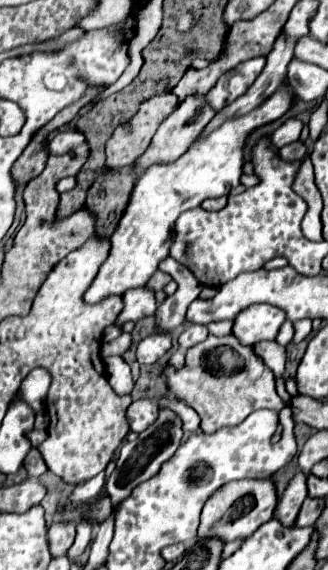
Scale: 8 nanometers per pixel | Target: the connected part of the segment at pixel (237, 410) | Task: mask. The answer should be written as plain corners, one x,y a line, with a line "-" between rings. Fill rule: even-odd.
208,335
206,341
188,349
186,363
180,369
174,369
172,365
164,367
168,391
196,409
196,413
202,419
200,429
204,433
214,433
220,427
242,423
252,411
258,411
258,409
272,409
280,413
284,409
284,401
276,393
272,371
264,367
262,375
256,381
250,381
248,359
258,359
254,353
254,347
240,345
234,335
224,335
224,337
-
228,355
244,359
240,371
234,371
230,367

